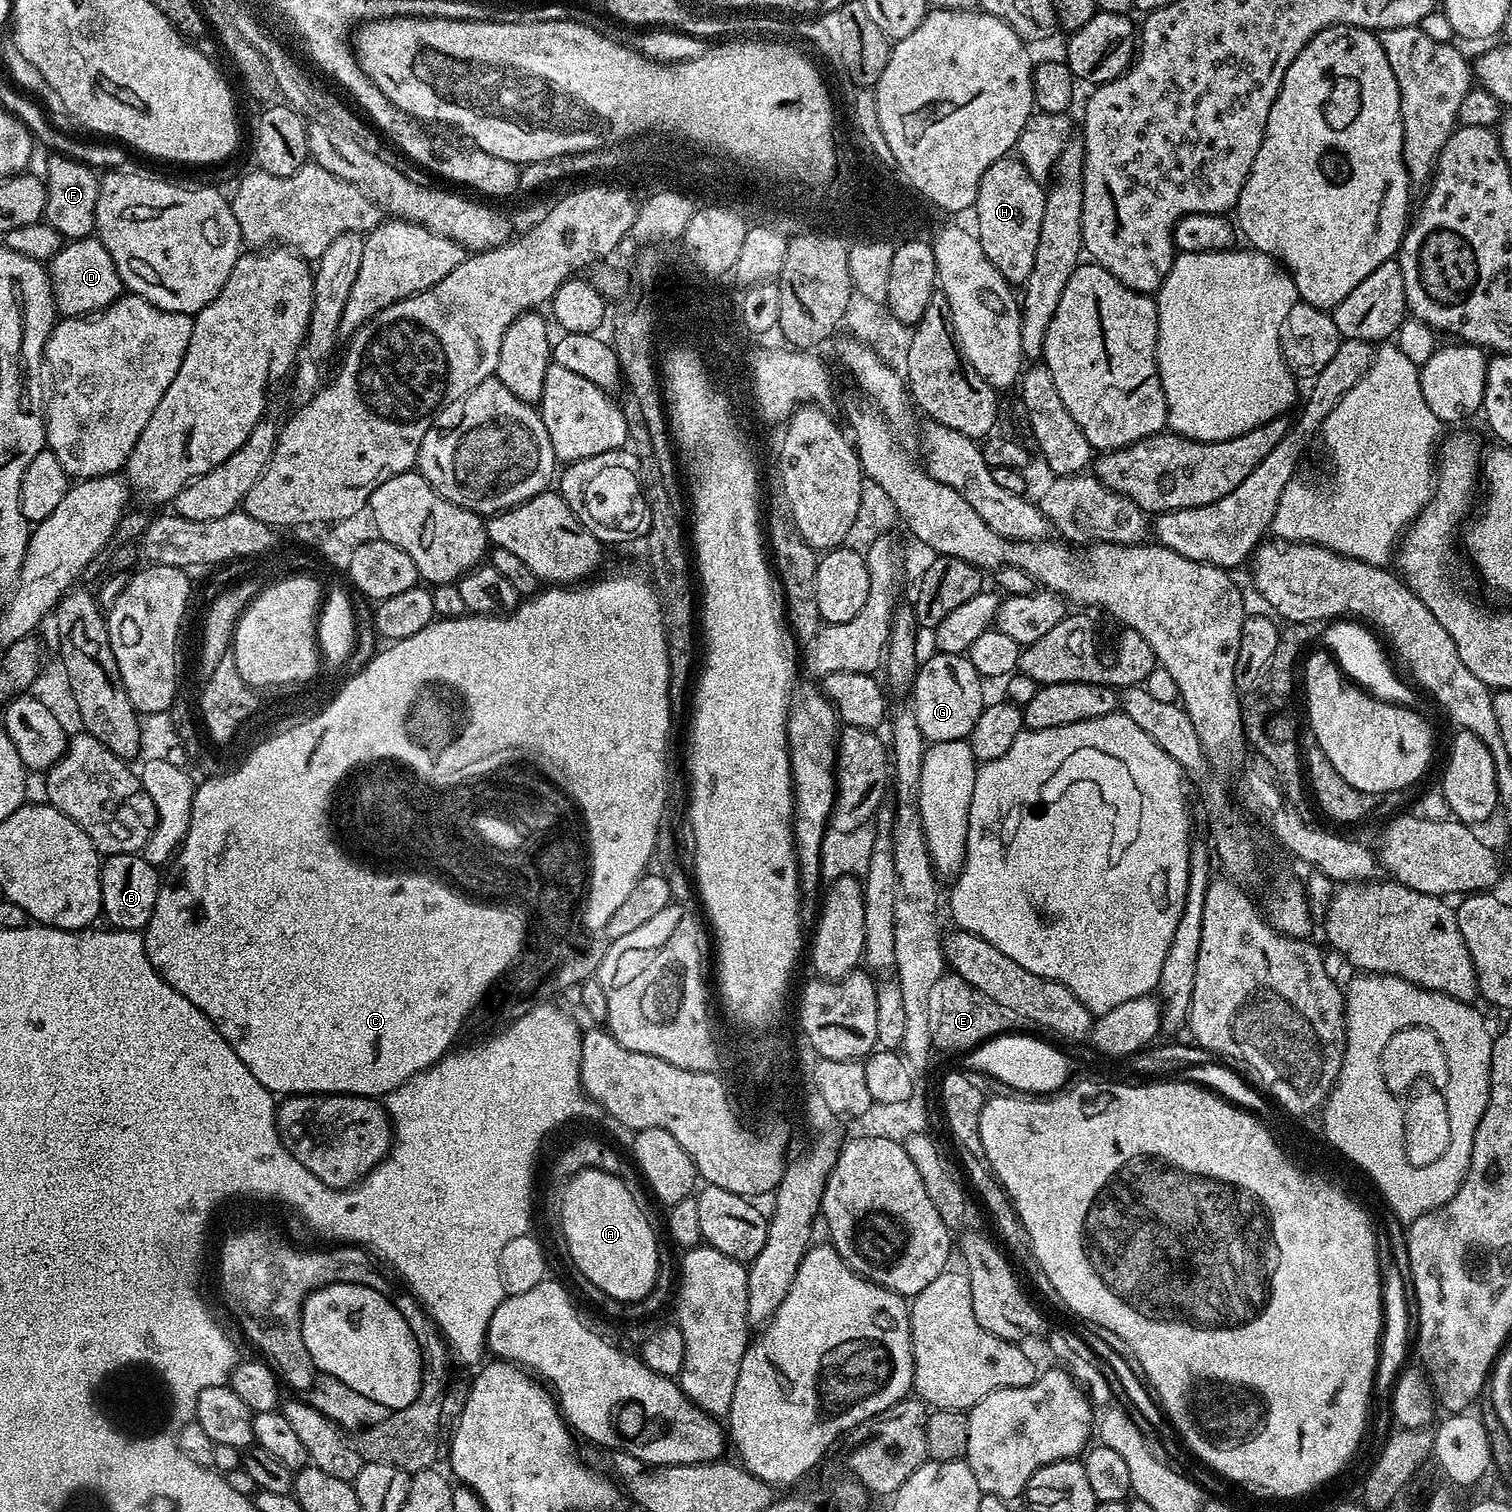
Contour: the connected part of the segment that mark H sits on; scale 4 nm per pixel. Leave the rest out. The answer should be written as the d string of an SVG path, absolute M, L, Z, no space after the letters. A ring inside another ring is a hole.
M1019 158L994 162L978 182L974 205L974 231L982 242L982 250L998 271L1013 286L1023 285L1034 270L1034 254L1038 251L1038 234L1042 234L1045 193L1039 192L1041 181L1035 180Z

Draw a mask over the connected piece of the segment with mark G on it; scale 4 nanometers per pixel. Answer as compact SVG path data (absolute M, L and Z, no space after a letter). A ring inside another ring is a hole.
M936 652L928 661L921 663L916 670L916 679L910 685L912 692L911 711L916 714L918 730L922 730L925 741L954 742L967 740L974 731L974 722L982 714L986 703L984 697L985 681L974 670L967 655L955 656Z

